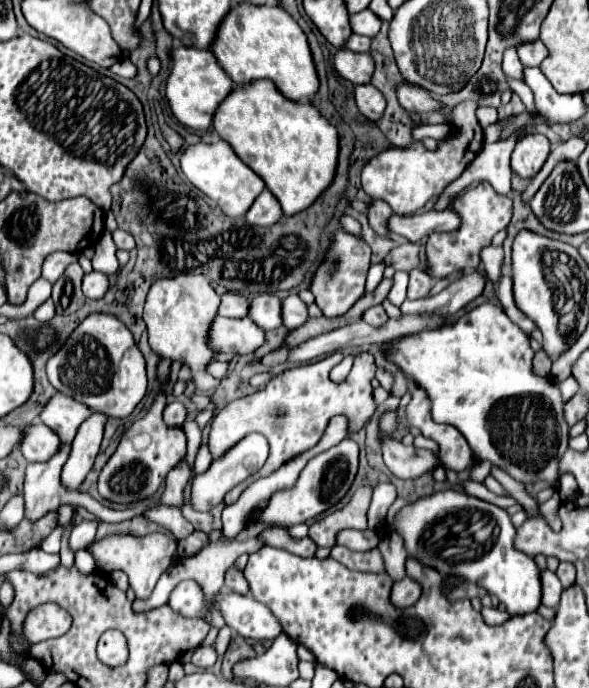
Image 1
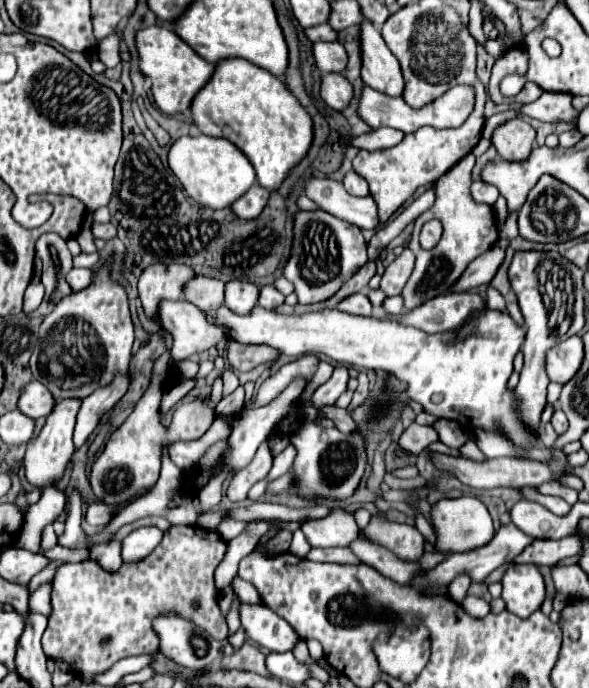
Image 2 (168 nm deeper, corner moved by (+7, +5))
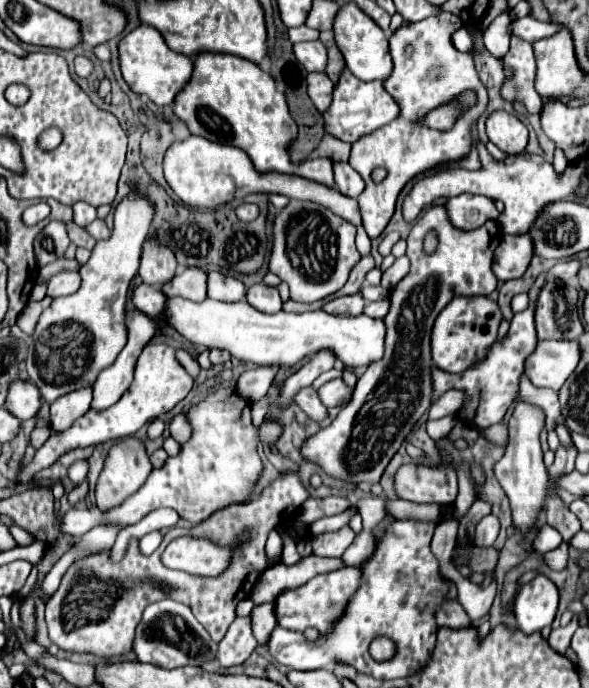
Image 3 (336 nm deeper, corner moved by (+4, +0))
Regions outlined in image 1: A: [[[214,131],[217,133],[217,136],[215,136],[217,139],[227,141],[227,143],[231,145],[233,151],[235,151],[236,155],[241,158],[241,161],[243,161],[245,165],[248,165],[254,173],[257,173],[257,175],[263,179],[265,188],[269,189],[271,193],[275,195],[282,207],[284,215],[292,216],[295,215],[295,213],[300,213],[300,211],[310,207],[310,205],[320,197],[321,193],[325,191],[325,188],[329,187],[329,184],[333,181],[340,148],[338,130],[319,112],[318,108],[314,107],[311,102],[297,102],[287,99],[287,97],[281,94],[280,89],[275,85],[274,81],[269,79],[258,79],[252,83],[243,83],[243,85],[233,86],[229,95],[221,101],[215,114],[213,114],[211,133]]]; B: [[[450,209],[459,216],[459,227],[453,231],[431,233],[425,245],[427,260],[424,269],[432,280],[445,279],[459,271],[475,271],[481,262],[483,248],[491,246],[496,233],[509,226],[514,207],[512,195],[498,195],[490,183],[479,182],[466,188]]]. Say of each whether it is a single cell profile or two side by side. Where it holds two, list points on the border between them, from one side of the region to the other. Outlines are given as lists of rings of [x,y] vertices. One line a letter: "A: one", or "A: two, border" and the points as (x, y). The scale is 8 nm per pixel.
A: one
B: one

